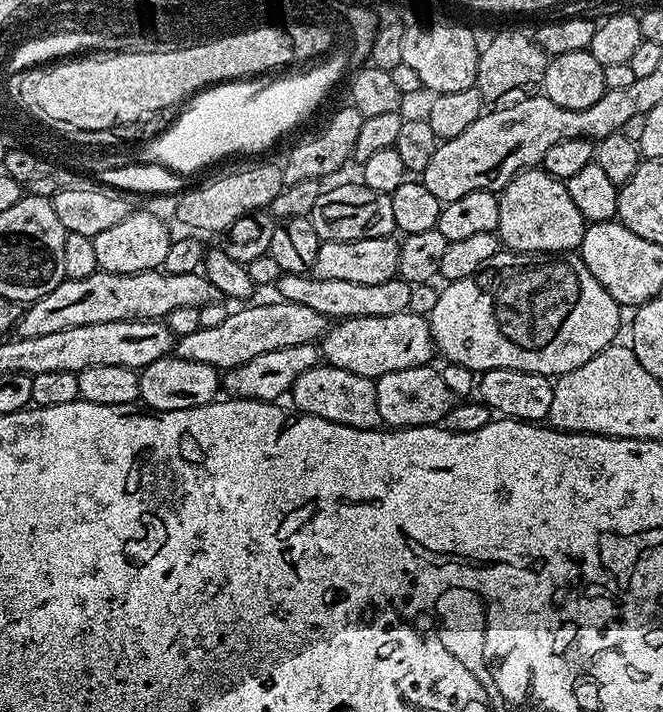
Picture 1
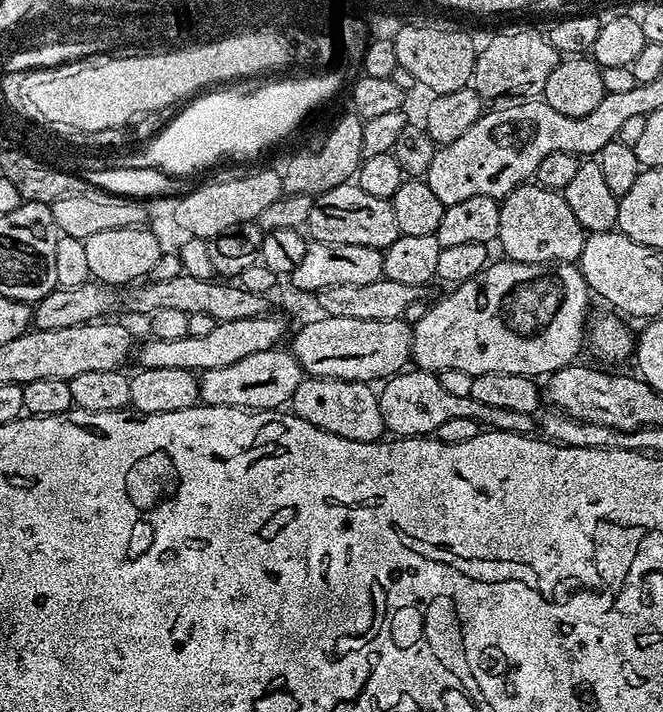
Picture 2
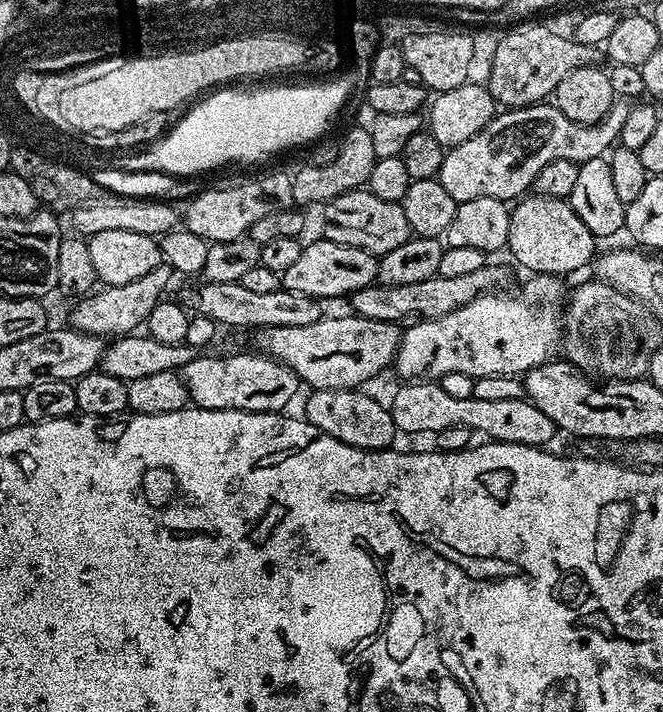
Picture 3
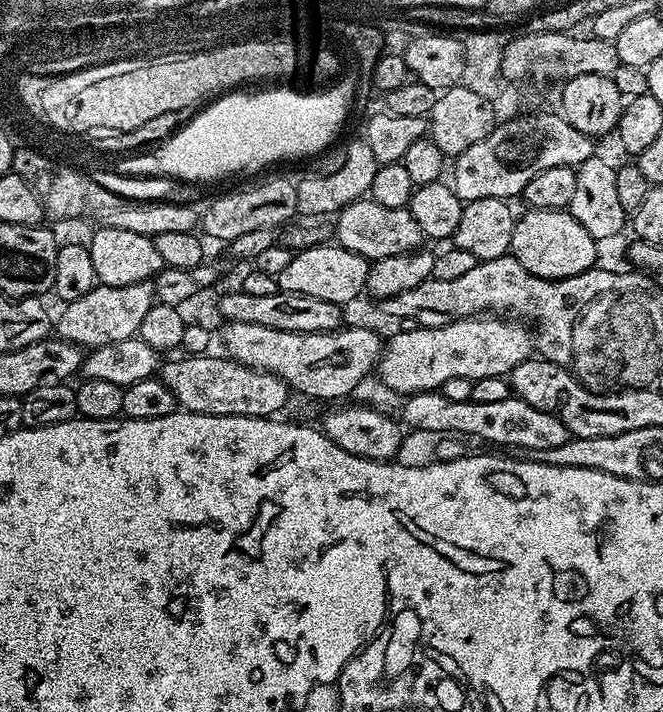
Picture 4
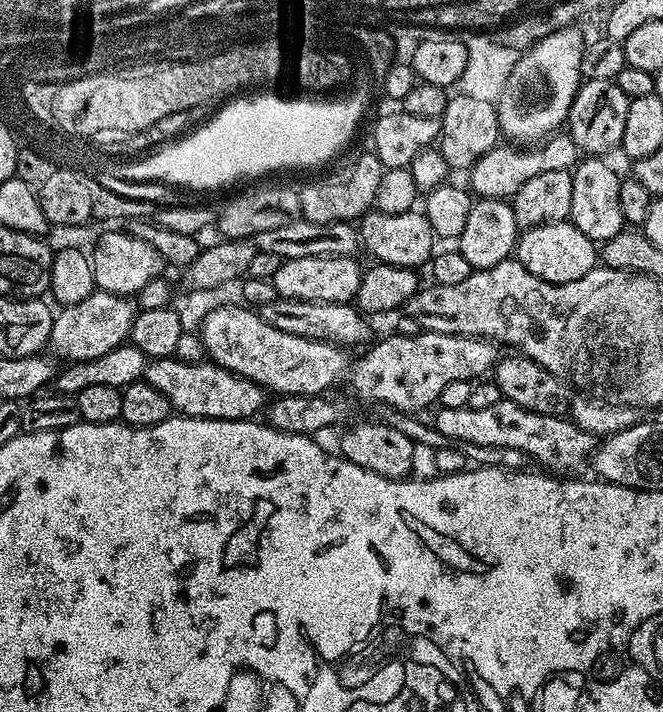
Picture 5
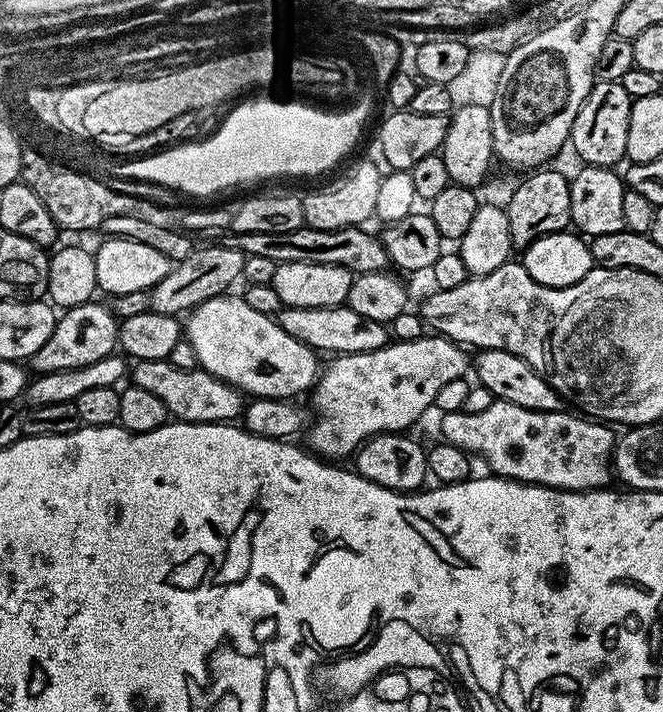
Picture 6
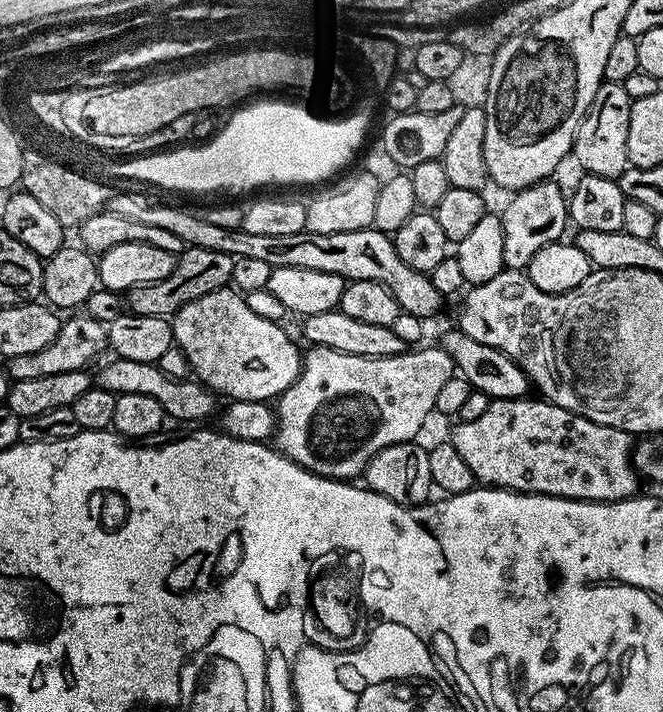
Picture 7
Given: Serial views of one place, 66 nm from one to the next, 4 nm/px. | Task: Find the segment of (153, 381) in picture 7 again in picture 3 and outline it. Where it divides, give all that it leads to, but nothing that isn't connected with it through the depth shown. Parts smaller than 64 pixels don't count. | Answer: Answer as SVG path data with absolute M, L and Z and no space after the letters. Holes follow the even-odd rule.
M251 350L252 352L236 352L233 356L204 356L208 354L198 354L195 359L190 362L186 362L186 366L179 369L182 382L186 386L188 391L189 401L195 407L205 408L206 410L242 410L243 412L284 412L287 409L287 404L291 402L296 396L296 391L302 388L302 382L296 376L294 370L290 370L290 366L286 366L282 362L278 362L273 356L267 354L261 354L259 351Z

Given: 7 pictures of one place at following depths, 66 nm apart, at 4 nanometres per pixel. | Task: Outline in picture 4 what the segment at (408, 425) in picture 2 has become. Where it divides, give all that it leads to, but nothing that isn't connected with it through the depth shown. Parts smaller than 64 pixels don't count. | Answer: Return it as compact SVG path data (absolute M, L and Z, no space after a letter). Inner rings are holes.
M439 390L435 392L414 392L403 401L403 423L417 428L420 432L435 434L459 434L461 437L477 436L480 440L489 440L492 444L514 447L530 447L534 450L550 450L562 446L570 439L570 434L558 418L542 410L534 410L526 402L509 394L502 402L450 402Z

